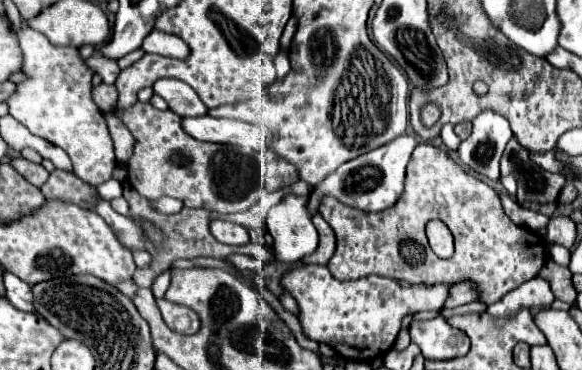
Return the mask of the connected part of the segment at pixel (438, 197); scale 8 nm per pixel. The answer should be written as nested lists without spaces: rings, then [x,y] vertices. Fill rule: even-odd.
[[[425,141],[413,151],[405,193],[393,207],[367,213],[347,207],[333,197],[325,197],[319,213],[337,235],[337,249],[327,267],[331,275],[341,281],[367,275],[425,285],[457,285],[471,281],[475,283],[479,301],[493,305],[509,291],[537,277],[541,267],[549,261],[547,241],[539,233],[515,225],[503,211],[495,189],[465,173],[445,149]],[[429,219],[441,219],[451,229],[455,237],[453,257],[439,259],[431,251],[423,229]]]

